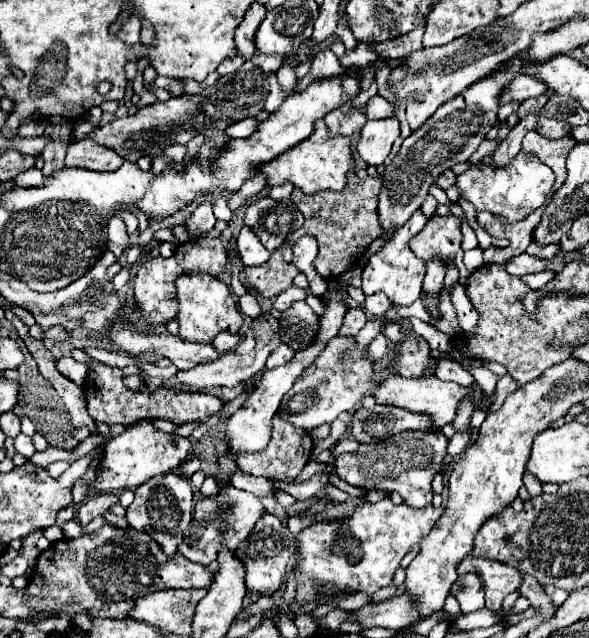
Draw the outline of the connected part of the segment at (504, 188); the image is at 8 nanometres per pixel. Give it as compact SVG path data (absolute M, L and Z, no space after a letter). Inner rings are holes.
M518 154L510 166L494 168L492 164L472 166L466 174L456 178L456 186L466 200L474 204L476 210L486 210L506 222L518 222L526 218L532 210L546 202L548 192L554 184L554 172L534 156Z

